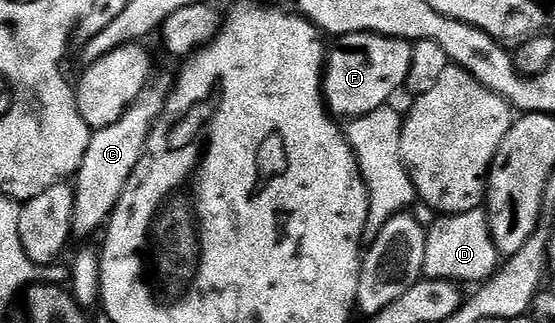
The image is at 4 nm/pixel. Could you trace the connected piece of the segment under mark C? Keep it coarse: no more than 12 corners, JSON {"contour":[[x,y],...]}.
{"contour":[[157,80],[97,129],[74,175],[72,237],[99,234],[168,100]]}

